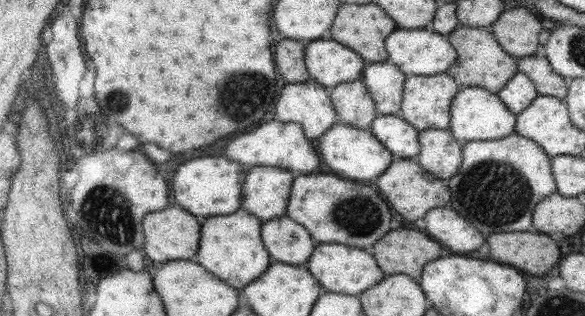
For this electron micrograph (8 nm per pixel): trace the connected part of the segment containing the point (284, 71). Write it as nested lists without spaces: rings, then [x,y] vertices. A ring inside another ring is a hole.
[[[280,40],[274,46],[274,64],[286,82],[303,83],[310,79],[304,62],[305,42]]]

